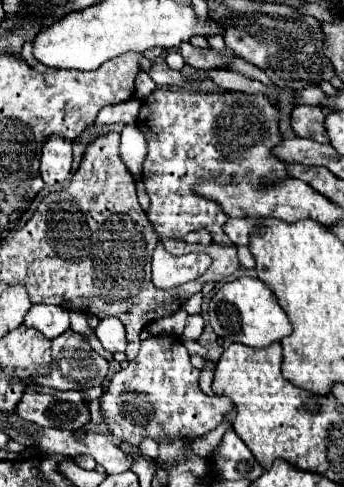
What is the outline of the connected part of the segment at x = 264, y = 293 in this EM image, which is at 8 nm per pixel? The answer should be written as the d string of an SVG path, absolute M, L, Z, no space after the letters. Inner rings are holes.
M241 276L233 282L225 282L213 294L209 302L209 322L217 336L231 340L231 342L247 344L253 348L269 346L271 342L279 342L281 338L289 336L293 330L275 294L259 278L251 278L251 276Z

